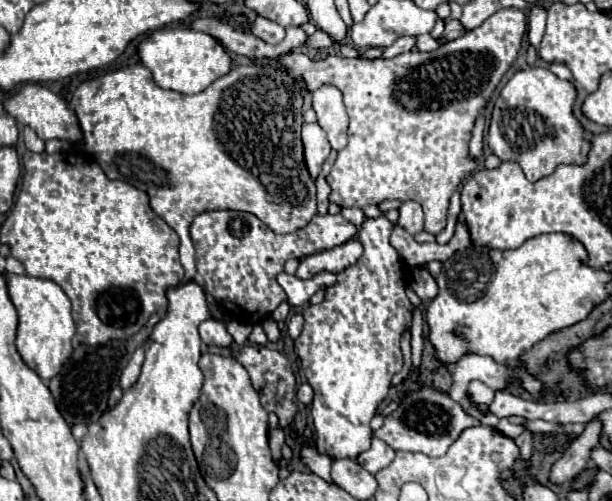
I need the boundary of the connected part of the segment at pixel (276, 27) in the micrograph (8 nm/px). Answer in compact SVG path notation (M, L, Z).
M258 16L258 18L252 22L250 32L252 32L254 36L258 36L260 40L268 42L268 44L278 44L278 42L282 42L282 40L284 40L284 34L286 34L280 24L276 24L276 22L268 20L268 18L262 18L262 16Z

